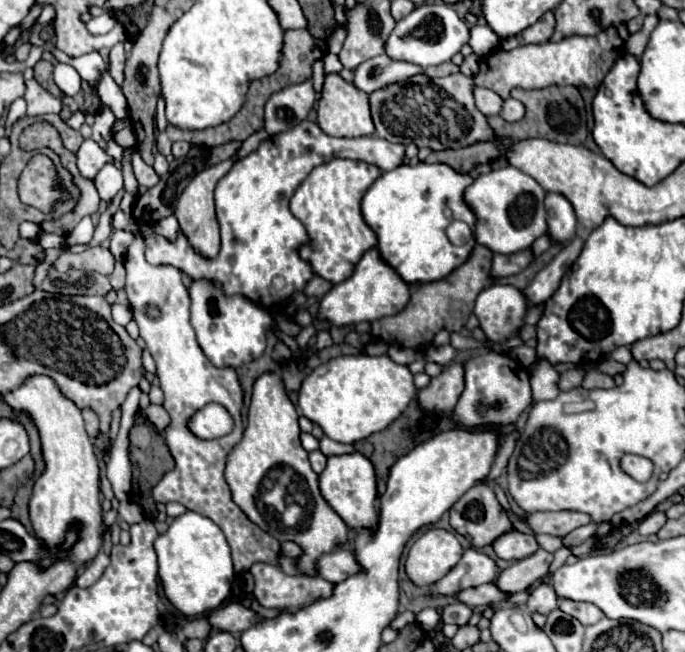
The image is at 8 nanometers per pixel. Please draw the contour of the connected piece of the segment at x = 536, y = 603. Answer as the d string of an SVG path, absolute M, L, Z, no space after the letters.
M539 583L535 587L535 591L529 595L527 609L531 613L543 613L543 615L547 615L553 609L557 609L557 603L559 603L559 599L555 595L555 589L551 585L547 585L547 583Z

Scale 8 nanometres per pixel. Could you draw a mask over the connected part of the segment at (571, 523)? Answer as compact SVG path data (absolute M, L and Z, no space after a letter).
M535 511L535 513L527 513L525 521L535 533L549 533L549 535L563 537L569 531L581 525L587 525L591 517L585 513L577 513L577 511L557 511L557 513Z

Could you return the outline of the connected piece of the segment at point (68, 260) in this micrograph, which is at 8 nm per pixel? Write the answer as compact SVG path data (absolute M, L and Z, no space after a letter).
M89 247L83 253L71 253L65 251L63 255L59 255L59 259L55 261L55 269L57 271L69 271L69 269L91 269L91 271L99 271L101 275L111 275L113 273L113 265L115 259L109 253L109 249L105 247Z

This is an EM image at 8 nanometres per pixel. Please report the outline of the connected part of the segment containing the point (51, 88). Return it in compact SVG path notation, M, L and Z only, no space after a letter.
M41 59L33 69L35 69L35 81L37 81L43 89L47 89L51 95L55 95L57 99L63 99L63 93L59 91L59 87L57 87L55 81L53 81L53 65Z

